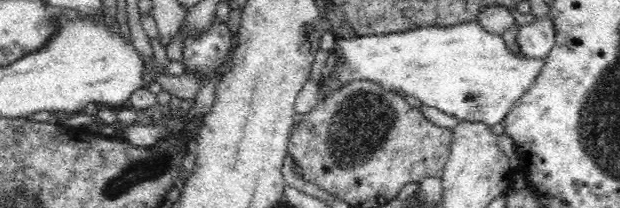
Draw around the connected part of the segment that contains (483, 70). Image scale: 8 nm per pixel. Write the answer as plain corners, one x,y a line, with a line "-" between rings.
479,22
459,23
452,27
424,26
390,34
359,35
353,38
336,37
334,50
337,56
335,71
322,88
330,92
351,80
376,83
387,91
416,97
421,104
434,106
459,121
483,122
494,126
502,122
514,104
530,90
538,78
546,59
532,58
510,51
501,34
485,30

